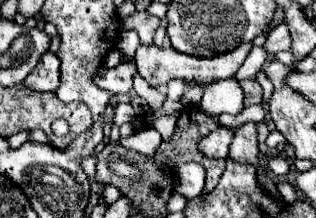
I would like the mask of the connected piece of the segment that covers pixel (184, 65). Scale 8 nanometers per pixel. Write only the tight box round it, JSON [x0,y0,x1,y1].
[135,44,253,104]

